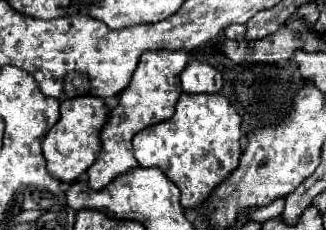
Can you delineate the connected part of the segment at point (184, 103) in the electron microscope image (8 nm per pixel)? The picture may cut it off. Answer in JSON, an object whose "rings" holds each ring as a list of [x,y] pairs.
{"rings":[[[182,94],[176,104],[176,114],[160,124],[154,124],[142,132],[138,132],[132,140],[134,156],[142,168],[160,168],[180,190],[182,190],[182,206],[196,208],[206,202],[214,188],[224,182],[232,170],[236,170],[240,160],[240,116],[228,104],[222,94]]]}

